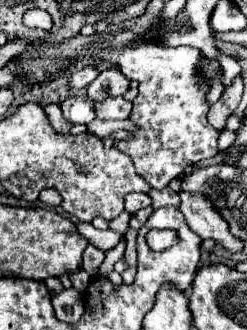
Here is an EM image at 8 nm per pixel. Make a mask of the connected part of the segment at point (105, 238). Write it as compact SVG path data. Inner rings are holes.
M80 222L76 224L76 230L90 242L94 244L96 248L100 248L102 252L108 252L112 248L118 246L118 242L122 240L122 234L114 232L114 230L96 230L92 224L86 224L86 222Z

